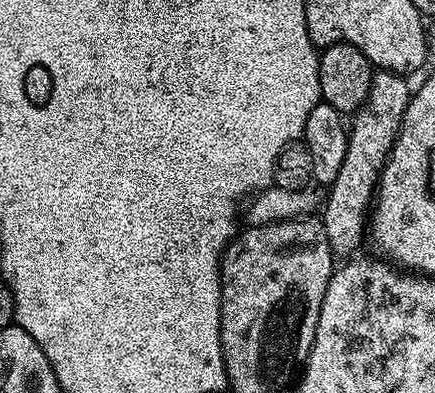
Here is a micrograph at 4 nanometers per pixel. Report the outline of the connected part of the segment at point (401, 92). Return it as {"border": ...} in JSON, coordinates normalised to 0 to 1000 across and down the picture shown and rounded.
{"border":[[[867,176],[848,214],[846,242],[837,260],[823,272],[807,298],[798,346],[800,382],[791,382],[791,412],[782,420],[782,443],[754,473],[759,489],[745,499],[745,517],[736,529],[736,557],[745,575],[745,595],[754,595],[759,631],[772,646],[805,641],[839,603],[846,590],[846,552],[855,539],[855,522],[864,506],[864,481],[869,453],[878,445],[878,420],[885,417],[897,382],[906,369],[908,351],[915,349],[917,326],[926,310],[926,295],[936,285],[938,260],[947,242],[947,219],[922,186],[897,183],[887,176]]]}

